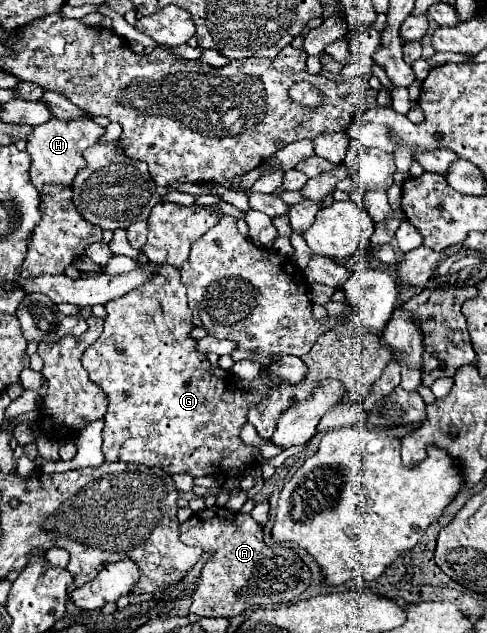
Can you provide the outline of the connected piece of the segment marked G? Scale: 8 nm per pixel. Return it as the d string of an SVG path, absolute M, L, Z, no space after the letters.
M160 265L150 281L124 297L108 301L104 321L104 331L84 351L82 365L90 379L98 383L110 399L102 431L106 461L140 463L148 467L158 465L170 475L188 473L192 477L204 477L218 471L226 473L232 467L244 471L248 461L256 461L254 453L258 453L258 449L242 443L238 433L246 423L248 409L268 395L268 379L256 377L254 381L244 381L232 371L210 365L202 353L196 353L196 341L188 337L194 325L188 323L186 285L180 281L178 267Z

